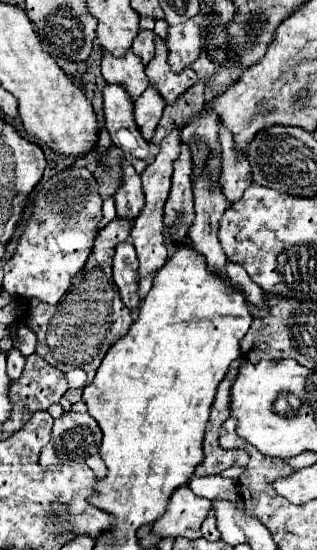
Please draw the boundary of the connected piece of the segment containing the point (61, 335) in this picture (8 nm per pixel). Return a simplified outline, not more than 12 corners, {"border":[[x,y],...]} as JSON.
{"border":[[133,219],[109,221],[49,307],[27,301],[27,327],[53,367],[99,359],[131,323],[111,277],[117,243]]}

